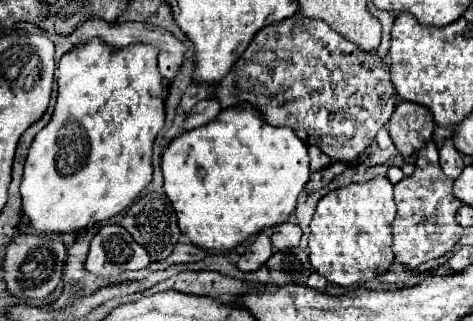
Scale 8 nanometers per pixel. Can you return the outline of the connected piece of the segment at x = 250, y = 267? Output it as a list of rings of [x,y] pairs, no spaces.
[[[259,232],[255,240],[247,246],[245,254],[239,256],[237,268],[243,272],[255,272],[269,260],[269,256],[271,256],[271,240],[265,232]]]

